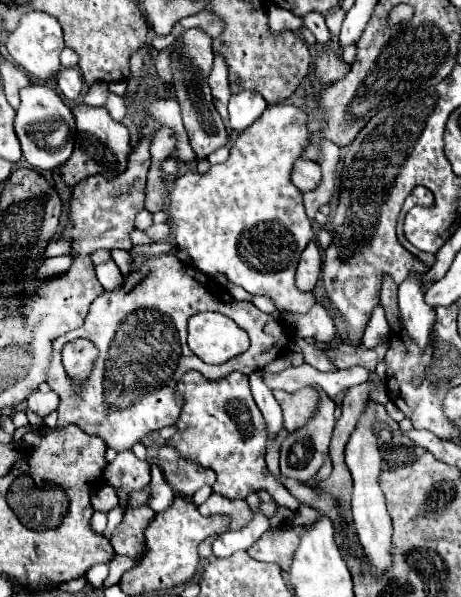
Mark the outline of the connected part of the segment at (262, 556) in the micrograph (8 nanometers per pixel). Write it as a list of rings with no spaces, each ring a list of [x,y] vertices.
[[[300,527],[266,531],[262,539],[248,549],[248,555],[252,555],[258,561],[272,561],[280,565],[284,571],[288,571],[292,563],[292,551],[296,551],[296,543],[300,543],[298,539]]]

